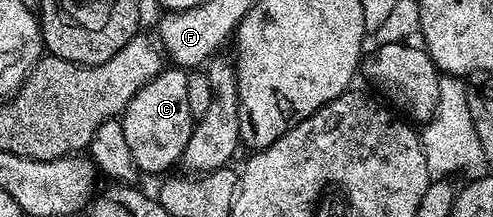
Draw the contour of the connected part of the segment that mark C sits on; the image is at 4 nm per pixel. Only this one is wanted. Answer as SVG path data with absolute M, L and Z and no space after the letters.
M167 66L129 102L127 111L121 117L121 123L125 138L129 141L133 162L139 167L140 173L166 173L171 170L166 168L182 161L183 151L193 127L188 95L187 72L178 66Z

